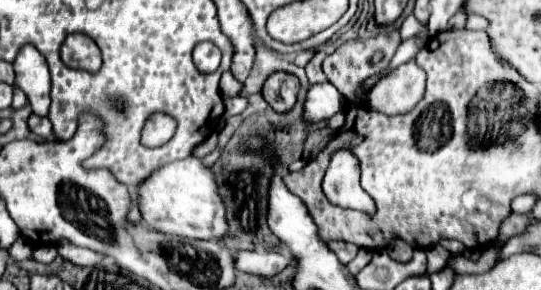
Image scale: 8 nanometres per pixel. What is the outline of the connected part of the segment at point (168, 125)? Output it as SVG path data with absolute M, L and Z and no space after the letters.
M154 113L150 119L146 119L142 127L142 143L146 147L160 147L174 137L174 131L176 131L174 119L170 119L166 113Z

